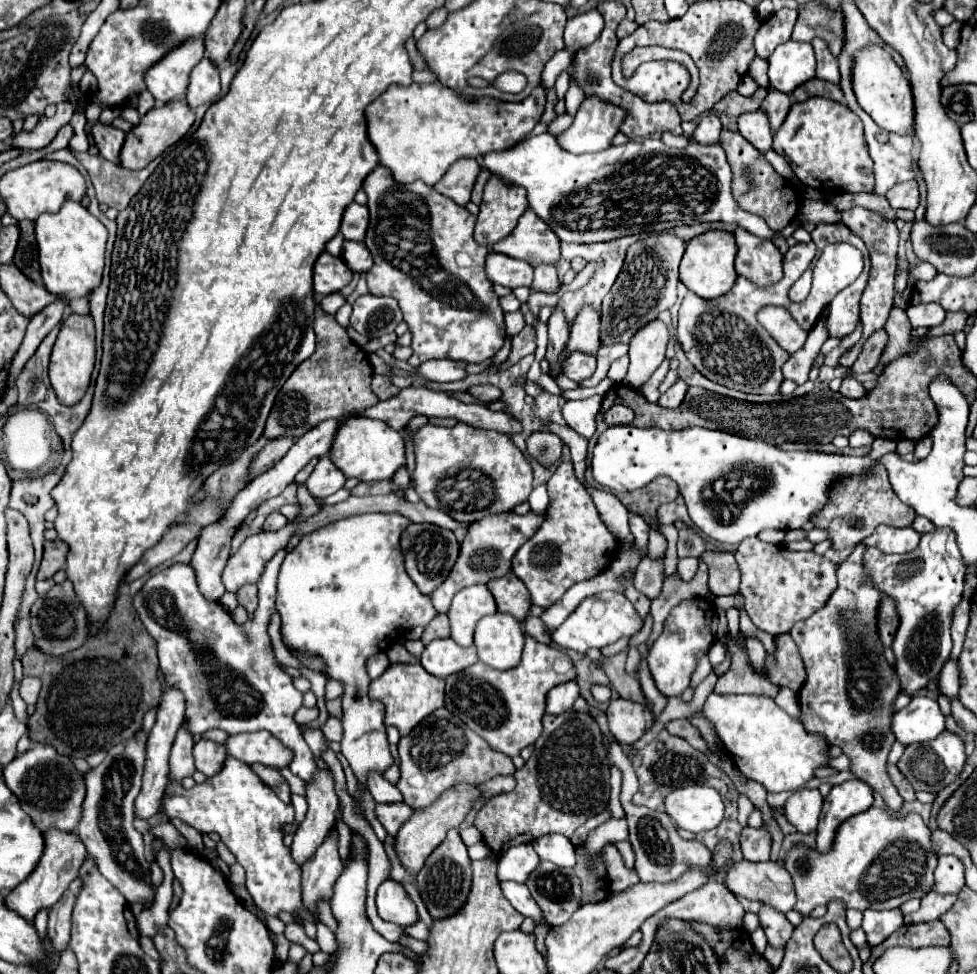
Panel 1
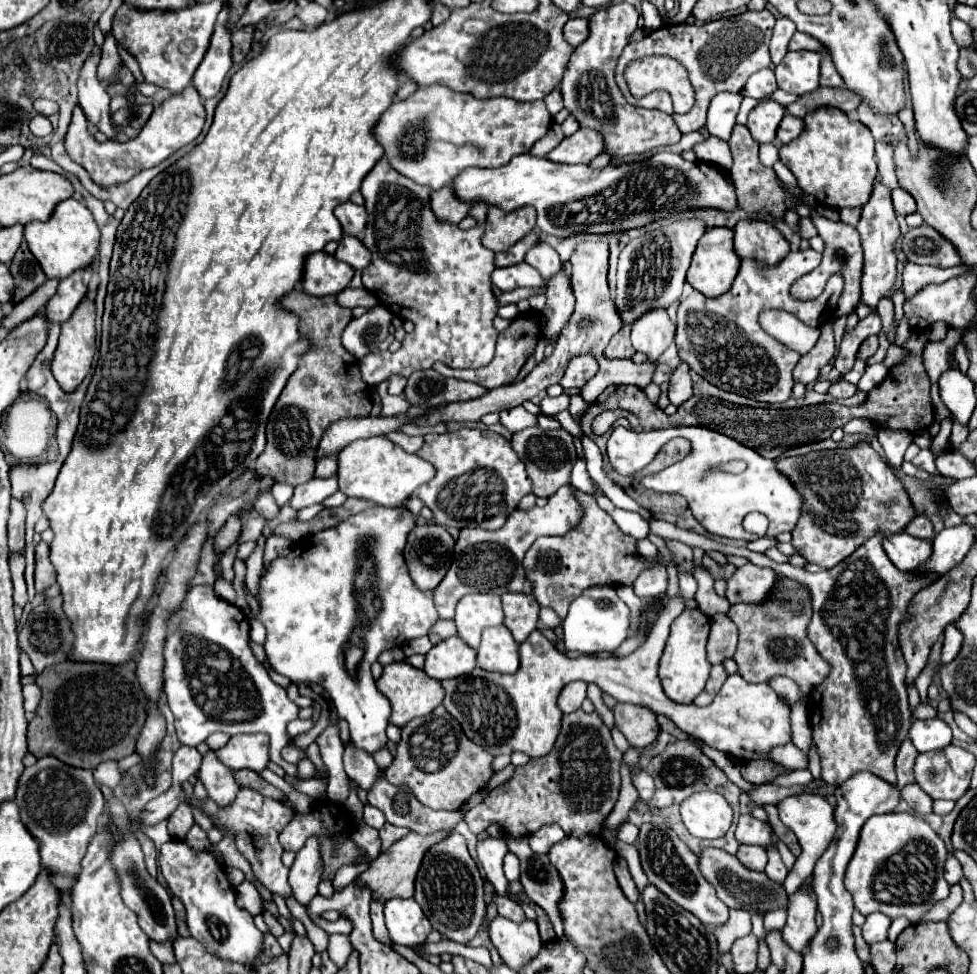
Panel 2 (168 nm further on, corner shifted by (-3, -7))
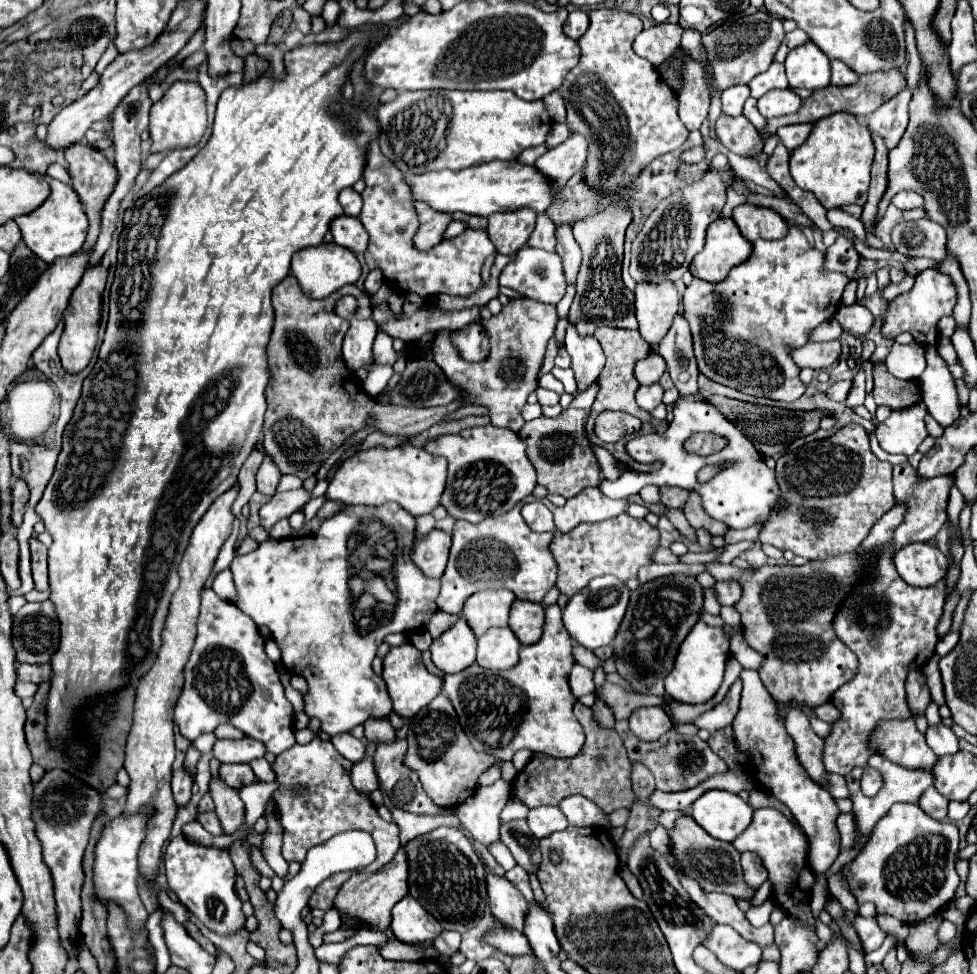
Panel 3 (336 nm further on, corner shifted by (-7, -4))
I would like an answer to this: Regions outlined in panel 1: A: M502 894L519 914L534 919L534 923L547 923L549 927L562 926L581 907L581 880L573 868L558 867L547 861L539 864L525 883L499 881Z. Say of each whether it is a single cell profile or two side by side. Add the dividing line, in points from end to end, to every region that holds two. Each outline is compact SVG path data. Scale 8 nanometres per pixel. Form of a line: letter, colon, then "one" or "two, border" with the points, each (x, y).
A: two, border (525, 883), (529, 894), (544, 916), (544, 921)

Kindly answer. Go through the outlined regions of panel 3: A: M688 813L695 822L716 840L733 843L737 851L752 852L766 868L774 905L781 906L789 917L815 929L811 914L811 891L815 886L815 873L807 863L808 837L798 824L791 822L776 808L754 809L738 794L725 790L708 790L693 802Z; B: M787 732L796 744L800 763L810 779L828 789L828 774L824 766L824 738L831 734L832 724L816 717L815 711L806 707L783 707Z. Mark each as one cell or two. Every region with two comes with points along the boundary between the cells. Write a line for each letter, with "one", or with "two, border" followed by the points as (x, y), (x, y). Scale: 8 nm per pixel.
A: two, border (754, 809), (752, 820), (748, 826), (731, 842)
B: two, border (803, 708), (808, 715), (810, 727), (823, 739)

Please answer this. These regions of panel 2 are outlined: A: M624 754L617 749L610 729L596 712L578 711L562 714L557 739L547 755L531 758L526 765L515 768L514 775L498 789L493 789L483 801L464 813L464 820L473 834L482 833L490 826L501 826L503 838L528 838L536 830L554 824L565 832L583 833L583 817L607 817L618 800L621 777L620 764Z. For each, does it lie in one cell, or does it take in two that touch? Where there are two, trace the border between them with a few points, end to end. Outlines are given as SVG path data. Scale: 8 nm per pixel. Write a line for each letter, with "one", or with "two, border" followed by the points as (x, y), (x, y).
A: one

